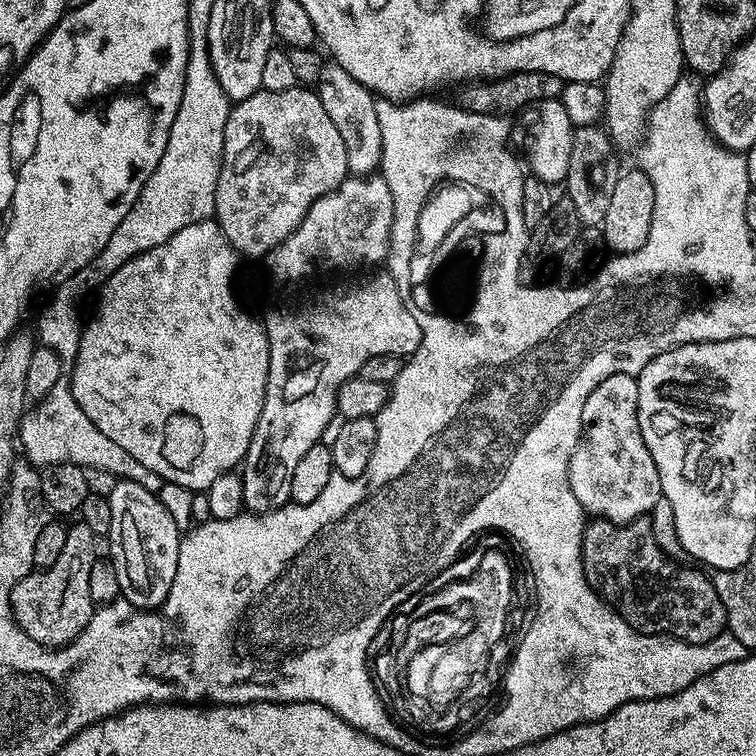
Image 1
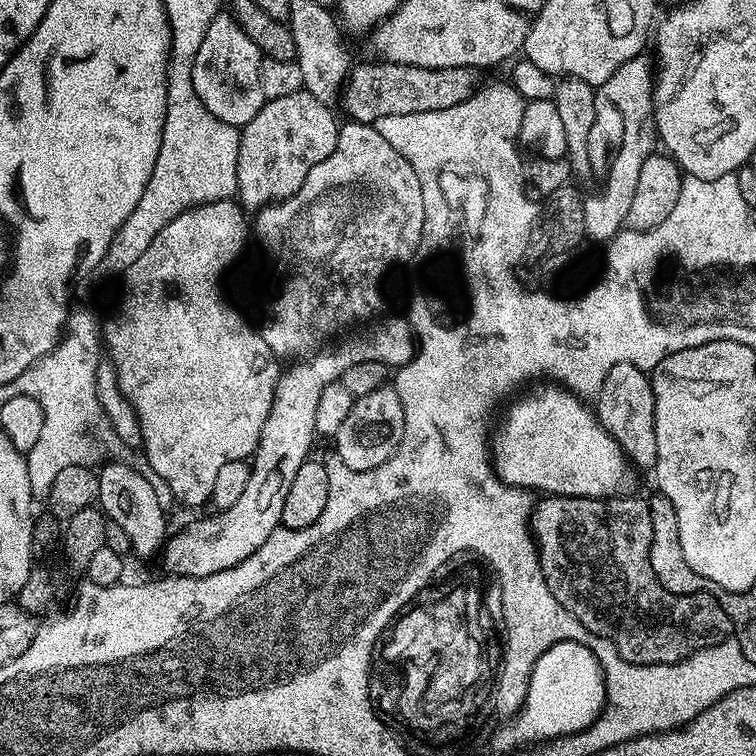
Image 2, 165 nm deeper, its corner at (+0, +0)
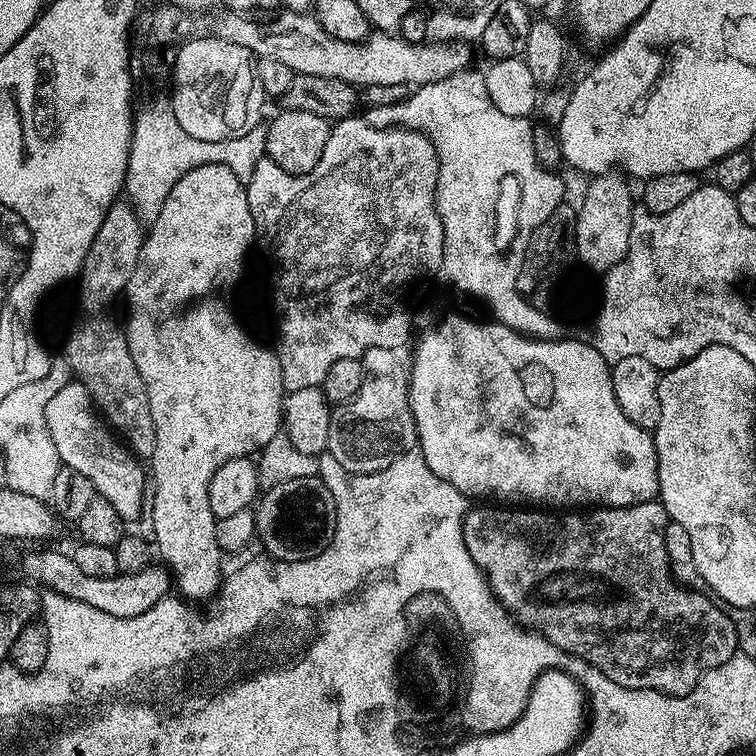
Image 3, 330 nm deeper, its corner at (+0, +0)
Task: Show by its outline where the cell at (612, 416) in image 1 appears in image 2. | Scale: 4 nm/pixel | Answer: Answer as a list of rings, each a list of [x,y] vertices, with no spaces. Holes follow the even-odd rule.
[[[625,360],[612,367],[610,374],[606,374],[606,382],[602,382],[602,390],[594,398],[594,411],[602,427],[620,443],[635,467],[637,464],[640,468],[655,469],[658,442],[654,434],[654,394],[645,369]]]

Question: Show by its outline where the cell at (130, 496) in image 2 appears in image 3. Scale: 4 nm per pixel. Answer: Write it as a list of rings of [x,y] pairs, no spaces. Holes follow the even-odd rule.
[[[69,382],[58,390],[58,394],[54,394],[54,398],[50,398],[46,406],[46,426],[50,430],[50,438],[54,438],[61,465],[86,474],[96,494],[106,498],[106,502],[118,510],[121,520],[131,522],[143,512],[145,515],[145,465],[113,435],[108,424],[98,415],[84,384]]]

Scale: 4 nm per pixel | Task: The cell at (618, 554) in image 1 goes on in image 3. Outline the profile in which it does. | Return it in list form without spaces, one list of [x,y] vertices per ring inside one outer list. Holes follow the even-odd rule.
[[[659,499],[647,500],[641,504],[631,504],[625,508],[601,508],[599,506],[593,507],[591,510],[568,510],[563,514],[557,514],[552,510],[528,510],[532,512],[523,512],[520,508],[508,508],[512,506],[496,506],[500,508],[476,508],[473,507],[464,515],[464,541],[466,542],[466,550],[470,554],[470,558],[474,558],[474,562],[480,567],[484,577],[488,579],[488,586],[491,588],[492,593],[496,599],[508,609],[508,615],[516,621],[517,624],[523,626],[525,629],[533,632],[540,633],[545,636],[547,640],[554,646],[558,646],[563,652],[568,653],[570,656],[578,656],[586,664],[592,664],[602,674],[606,674],[606,678],[610,678],[614,682],[618,682],[618,686],[623,688],[633,688],[634,690],[658,690],[664,692],[668,696],[684,696],[690,690],[694,690],[694,686],[700,681],[703,676],[710,670],[714,670],[718,666],[722,666],[722,662],[726,662],[730,657],[737,655],[738,645],[736,643],[736,627],[732,621],[731,615],[711,595],[705,594],[703,591],[691,592],[688,588],[683,588],[682,585],[676,584],[676,580],[672,577],[672,564],[668,561],[668,540],[664,535],[667,534],[668,528],[670,529],[670,521],[668,519],[668,512],[665,510],[663,504]]]

